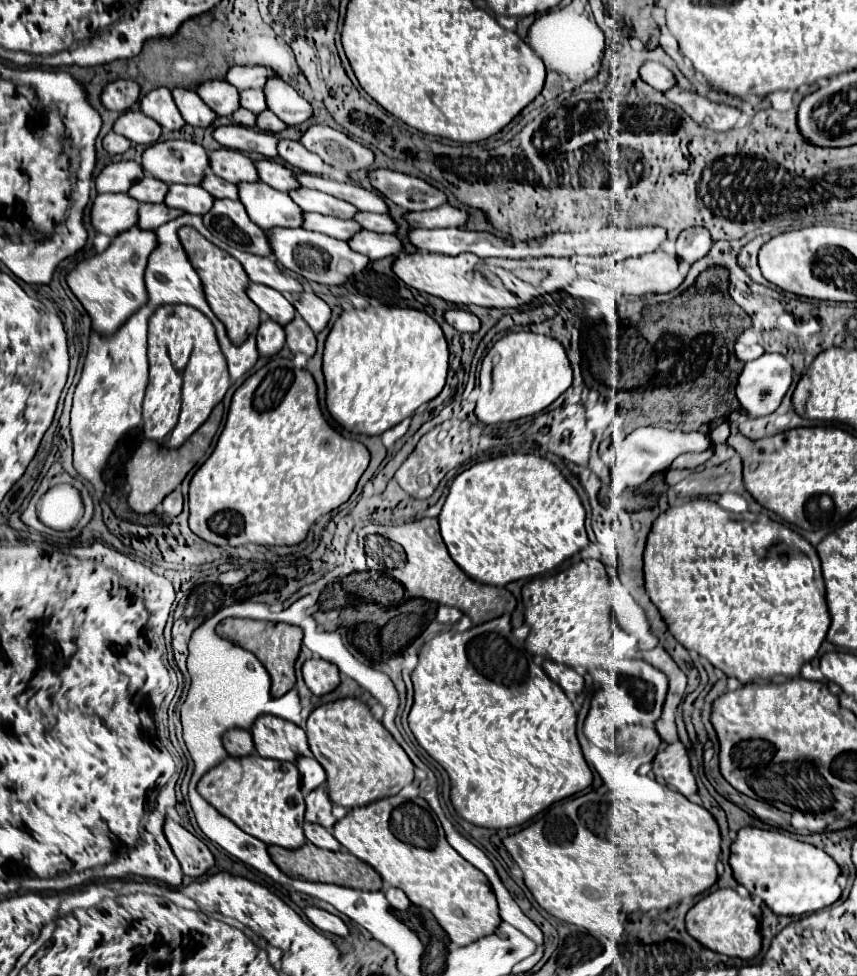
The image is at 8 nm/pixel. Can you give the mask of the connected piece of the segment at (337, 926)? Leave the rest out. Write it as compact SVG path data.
M306 907L304 913L322 931L328 931L328 933L334 933L334 935L340 935L340 937L350 935L350 929L346 927L346 923L338 915L332 915L332 913L318 909L318 907Z

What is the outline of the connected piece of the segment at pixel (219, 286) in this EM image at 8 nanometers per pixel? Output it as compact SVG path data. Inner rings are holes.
M182 227L178 231L178 237L188 255L188 261L192 263L194 271L198 273L198 277L202 281L204 295L206 295L210 309L224 323L230 341L234 345L242 345L250 335L256 333L256 329L260 325L260 311L258 311L258 307L254 307L254 303L250 303L250 299L246 295L246 287L250 285L250 279L248 279L244 267L232 255L228 255L226 251L212 245L194 227Z

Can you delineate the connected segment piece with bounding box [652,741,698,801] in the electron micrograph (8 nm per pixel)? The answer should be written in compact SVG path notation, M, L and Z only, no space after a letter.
M680 741L670 743L662 753L654 757L652 771L656 777L664 777L664 781L676 791L680 791L684 797L698 801L698 795L696 795L698 787L696 787L696 779L690 769L688 751Z

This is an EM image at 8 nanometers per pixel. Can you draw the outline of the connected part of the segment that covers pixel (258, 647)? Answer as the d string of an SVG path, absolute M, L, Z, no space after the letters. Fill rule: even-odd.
M224 619L218 623L216 633L230 641L240 645L242 649L252 651L260 663L266 667L266 671L272 677L272 695L274 697L282 697L284 693L288 693L294 683L296 683L296 675L294 675L294 663L300 655L300 647L302 647L302 629L294 627L294 625L286 625L286 623L270 623L270 621L252 621L252 619Z

